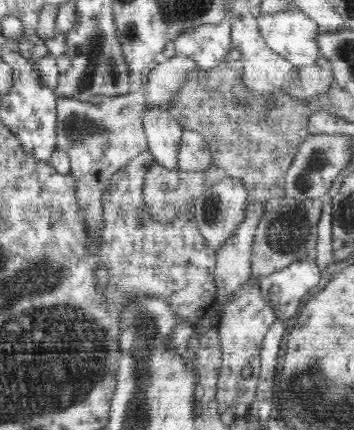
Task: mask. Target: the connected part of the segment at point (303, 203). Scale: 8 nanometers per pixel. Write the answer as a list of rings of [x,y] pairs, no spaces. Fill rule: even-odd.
[[[284,196],[264,205],[252,243],[251,276],[255,279],[286,268],[293,262],[314,257],[317,245],[317,224],[324,198],[296,200]]]

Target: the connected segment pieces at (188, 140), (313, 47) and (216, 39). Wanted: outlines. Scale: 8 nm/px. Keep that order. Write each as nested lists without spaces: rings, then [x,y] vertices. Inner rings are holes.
[[[184,129],[177,154],[177,168],[181,171],[203,171],[211,168],[212,155],[204,138],[196,131]]]
[[[294,1],[288,2],[291,2],[290,10],[276,14],[261,14],[257,18],[259,33],[276,54],[282,55],[294,67],[309,68],[314,65],[319,54],[315,40],[320,34],[319,26],[315,20],[304,14]]]
[[[225,18],[218,24],[205,24],[185,30],[174,40],[176,55],[191,58],[200,68],[214,68],[232,48],[232,23]]]

